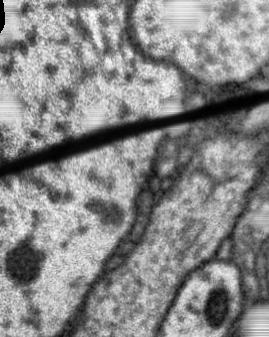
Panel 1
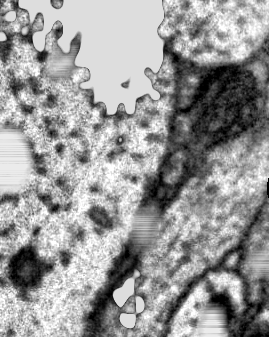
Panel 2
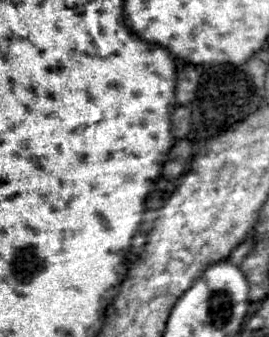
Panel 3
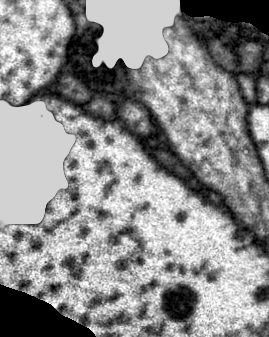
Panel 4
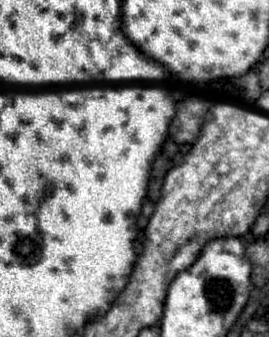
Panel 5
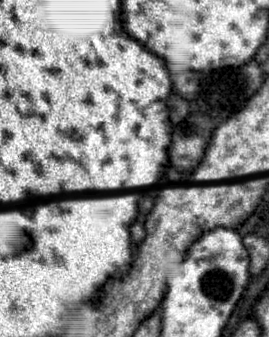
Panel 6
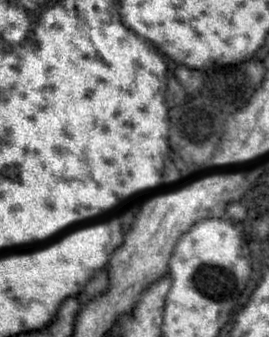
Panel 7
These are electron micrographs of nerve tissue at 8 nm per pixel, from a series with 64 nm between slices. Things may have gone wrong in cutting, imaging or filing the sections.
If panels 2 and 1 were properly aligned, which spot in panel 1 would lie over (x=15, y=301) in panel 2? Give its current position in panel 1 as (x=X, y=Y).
(x=12, y=290)

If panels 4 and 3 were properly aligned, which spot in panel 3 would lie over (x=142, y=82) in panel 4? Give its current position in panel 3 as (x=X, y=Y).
(x=218, y=143)

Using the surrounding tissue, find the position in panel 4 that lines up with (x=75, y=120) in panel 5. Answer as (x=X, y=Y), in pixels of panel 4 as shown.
(x=86, y=215)

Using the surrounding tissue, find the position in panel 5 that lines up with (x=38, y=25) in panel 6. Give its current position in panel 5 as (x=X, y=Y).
(x=36, y=35)

